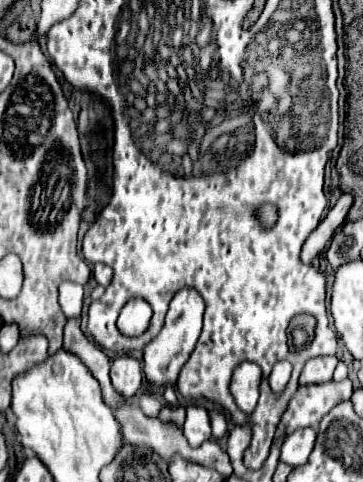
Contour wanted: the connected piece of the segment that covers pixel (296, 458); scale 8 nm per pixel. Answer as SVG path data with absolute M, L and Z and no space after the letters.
M303 428L287 436L281 448L281 462L291 464L291 466L305 464L315 446L315 438L317 438L315 428Z

